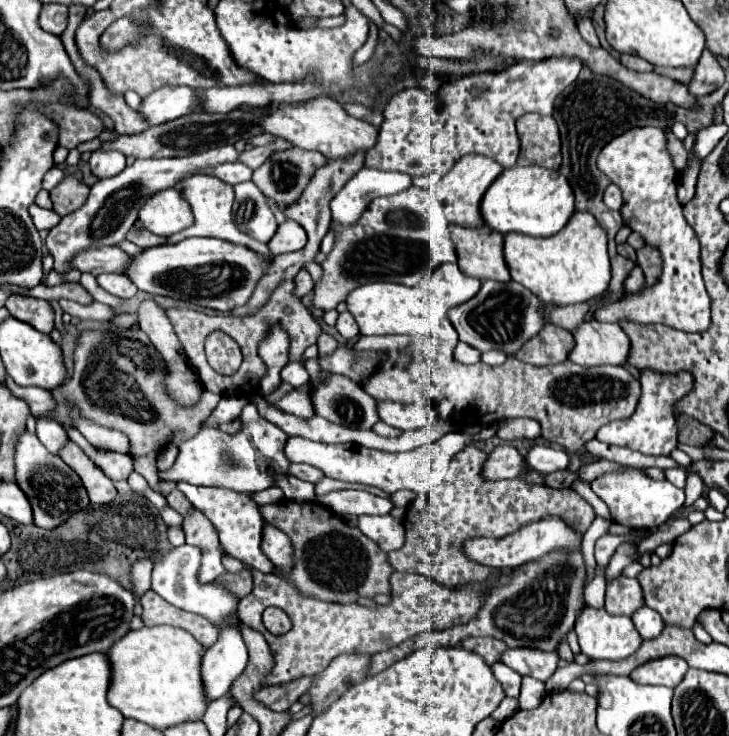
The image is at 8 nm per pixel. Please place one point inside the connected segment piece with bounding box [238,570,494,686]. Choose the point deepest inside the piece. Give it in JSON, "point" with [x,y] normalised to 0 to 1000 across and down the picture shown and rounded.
{"point":[440,857]}

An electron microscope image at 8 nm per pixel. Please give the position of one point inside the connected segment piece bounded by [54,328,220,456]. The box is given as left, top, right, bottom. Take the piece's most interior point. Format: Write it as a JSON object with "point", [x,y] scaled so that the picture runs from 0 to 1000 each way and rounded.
{"point":[160,519]}

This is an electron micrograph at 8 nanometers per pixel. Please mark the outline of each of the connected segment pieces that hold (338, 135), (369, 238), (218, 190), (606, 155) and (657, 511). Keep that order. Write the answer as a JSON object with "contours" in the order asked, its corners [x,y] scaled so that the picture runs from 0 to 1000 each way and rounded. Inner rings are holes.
{"contours":[[[[453,130],[428,133],[409,141],[373,141],[373,155],[359,163],[359,174],[376,185],[390,185],[403,198],[417,204],[433,204],[447,215],[472,217],[486,212],[488,207],[505,207],[519,193],[519,177],[499,166],[475,155],[475,149],[455,136]]],[[[562,253],[554,261],[516,269],[497,288],[491,304],[469,310],[458,337],[442,361],[442,378],[431,383],[431,418],[444,424],[458,421],[475,402],[505,383],[546,383],[571,389],[582,372],[590,372],[601,359],[626,356],[623,332],[615,315],[606,277],[593,258]]],[[[261,239],[250,247],[241,250],[241,258],[261,274],[263,280],[263,288],[266,288],[266,304],[250,315],[244,315],[244,321],[236,321],[241,329],[244,326],[252,326],[252,323],[261,323],[261,321],[280,321],[280,323],[302,323],[302,326],[310,326],[310,329],[318,329],[318,332],[332,332],[332,334],[340,334],[343,340],[347,340],[362,348],[365,353],[376,353],[376,348],[370,345],[370,340],[366,332],[358,330],[343,321],[337,321],[337,317],[329,314],[328,308],[320,299],[318,293],[318,274],[321,274],[321,258],[316,250],[294,242],[294,239]]],[[[875,171],[840,188],[820,212],[820,231],[853,255],[856,304],[881,318],[886,332],[905,337],[911,372],[894,391],[878,399],[856,399],[853,408],[820,418],[815,432],[823,438],[870,435],[878,440],[911,440],[942,452],[968,450],[975,440],[975,408],[960,372],[960,334],[927,269],[930,236],[914,204],[911,179],[897,171]]],[[[867,633],[820,647],[818,652],[809,655],[809,663],[818,668],[820,677],[831,682],[842,709],[859,712],[867,717],[900,720],[905,712],[914,709],[914,704],[925,693],[930,693],[938,685],[938,666],[927,663],[916,652],[894,652],[892,647],[886,647],[881,636],[867,636]]]]}

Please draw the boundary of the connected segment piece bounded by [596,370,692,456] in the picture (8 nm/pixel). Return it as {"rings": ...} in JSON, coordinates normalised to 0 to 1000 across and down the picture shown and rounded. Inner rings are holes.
{"rings":[[[883,503],[878,511],[881,535],[875,543],[875,554],[861,571],[842,571],[831,579],[826,579],[818,590],[823,601],[842,603],[842,606],[859,606],[864,611],[875,611],[881,617],[894,620],[919,620],[919,614],[927,609],[930,601],[930,579],[927,579],[927,560],[925,546],[933,543],[933,538],[941,538],[949,527],[949,511],[944,505],[936,508],[900,508]]]}

